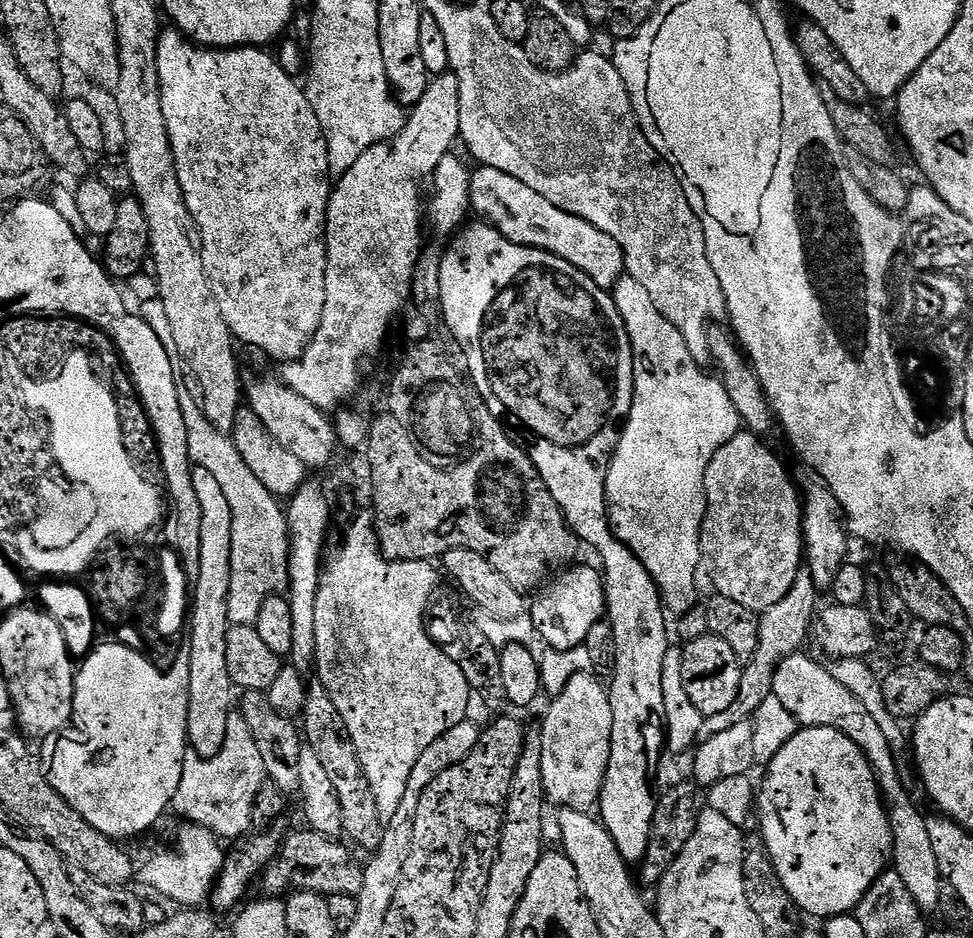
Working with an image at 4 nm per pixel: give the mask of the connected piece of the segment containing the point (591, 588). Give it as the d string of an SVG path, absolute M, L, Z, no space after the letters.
M570 566L557 573L548 583L545 583L538 591L533 604L531 601L528 615L533 620L533 626L539 639L544 640L548 648L568 650L580 648L592 626L601 623L605 617L607 608L605 606L604 581L601 571L590 566Z

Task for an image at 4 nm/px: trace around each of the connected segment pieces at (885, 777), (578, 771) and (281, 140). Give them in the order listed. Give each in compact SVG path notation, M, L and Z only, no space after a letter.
M803 651L793 653L792 656L785 657L784 661L778 666L778 670L774 674L774 686L772 687L772 695L778 698L778 702L782 702L782 706L786 706L786 710L790 710L790 714L794 714L797 725L805 728L833 728L842 734L846 734L846 738L850 738L850 742L854 742L854 746L858 746L858 750L862 750L862 754L866 754L866 758L872 764L872 773L876 776L876 782L886 793L887 799L890 801L890 819L892 822L892 868L893 871L901 875L902 882L906 885L906 890L910 891L914 900L918 903L919 908L926 914L935 913L939 909L940 894L943 888L943 878L939 870L936 852L934 852L932 841L928 830L928 820L923 816L921 809L911 801L907 796L906 790L902 788L901 779L898 778L897 767L894 766L893 755L890 754L889 743L886 742L885 736L881 733L881 729L877 727L876 719L869 715L869 711L862 706L858 698L846 690L841 682L834 678L833 674L828 672L827 667L810 657L804 656Z
M591 671L576 672L570 682L551 701L548 713L544 716L544 724L540 728L542 738L542 782L544 794L549 801L560 804L561 809L579 808L588 810L599 801L600 791L604 789L606 770L612 753L612 731L614 730L614 714L610 710L610 698L607 687L592 677Z
M168 26L161 31L160 41L158 42L158 74L160 75L160 89L162 90L162 112L166 114L166 128L170 134L170 142L172 143L172 153L174 154L174 162L178 170L178 182L182 186L182 194L186 198L186 206L190 210L190 214L194 218L194 222L200 231L202 238L202 262L206 266L206 274L210 278L210 286L214 290L214 298L218 298L218 307L222 309L222 318L226 318L226 326L230 326L233 337L241 345L253 344L256 348L261 348L268 356L273 356L279 362L287 362L289 360L299 360L304 351L310 346L312 339L318 334L318 328L322 322L322 312L326 306L326 266L328 265L328 255L326 254L326 242L324 241L324 223L326 222L326 210L328 209L328 199L332 197L334 187L334 177L328 173L328 147L326 146L326 138L322 134L322 126L318 122L318 118L314 114L314 110L308 101L308 93L303 87L296 85L297 81L290 74L286 74L286 70L282 70L279 59L275 55L272 56L260 46L249 46L247 48L206 48L191 40L175 26Z

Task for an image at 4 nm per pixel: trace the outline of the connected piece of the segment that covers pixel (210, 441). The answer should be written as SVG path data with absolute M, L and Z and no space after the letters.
M159 298L140 302L138 315L146 321L147 325L154 330L154 334L166 347L166 352L174 360L174 382L178 386L178 403L182 405L182 418L186 418L186 443L190 445L190 458L193 465L202 470L210 470L210 474L222 486L226 498L230 501L230 514L234 514L234 538L230 542L230 598L228 599L228 623L255 625L258 618L258 610L262 610L262 602L266 602L270 596L283 593L288 587L288 517L281 501L258 482L258 478L246 466L242 454L238 454L238 446L234 446L231 435L227 432L219 432L206 418L204 406L200 402L197 389L194 387L192 374L188 370L186 358L178 356L178 346L175 343L174 333L171 327L170 318L167 317L166 306L162 305Z

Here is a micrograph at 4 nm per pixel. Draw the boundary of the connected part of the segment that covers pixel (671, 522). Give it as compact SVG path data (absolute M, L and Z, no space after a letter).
M626 274L621 276L620 280L616 283L614 295L616 305L618 306L618 314L622 314L622 322L626 326L628 337L630 338L630 346L632 347L632 357L634 358L634 394L632 395L632 409L627 420L622 425L616 453L612 456L611 464L608 465L608 481L606 482L606 490L608 491L608 519L612 521L612 530L616 533L617 539L623 541L625 546L640 559L642 566L646 566L650 578L654 578L654 582L660 588L660 595L663 599L665 609L673 617L679 618L685 612L697 607L698 604L698 600L696 600L696 571L701 571L702 568L700 528L704 524L704 507L706 506L706 498L704 497L706 466L710 466L710 458L714 458L717 450L722 446L726 446L726 442L730 442L730 438L734 438L737 432L741 431L740 415L738 414L738 410L734 410L734 402L730 402L730 394L726 394L723 379L717 378L715 375L713 375L714 377L707 376L704 373L707 371L693 362L693 355L690 354L690 350L686 349L685 339L682 338L682 334L679 334L677 328L668 322L664 315L658 312L657 307L651 301L650 294L643 289L639 282L634 282L634 278L630 278Z

